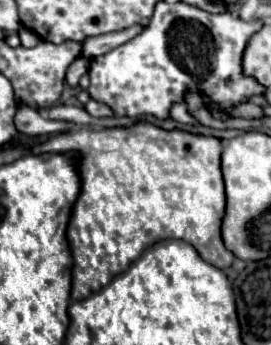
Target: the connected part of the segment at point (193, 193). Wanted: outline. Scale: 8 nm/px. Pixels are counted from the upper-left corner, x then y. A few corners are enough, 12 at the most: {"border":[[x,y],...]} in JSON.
{"border":[[132,127],[60,133],[78,151],[72,299],[152,245],[228,269],[222,139]]}

